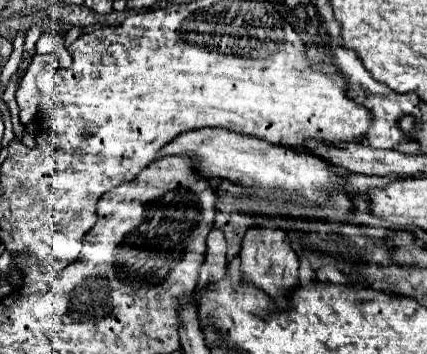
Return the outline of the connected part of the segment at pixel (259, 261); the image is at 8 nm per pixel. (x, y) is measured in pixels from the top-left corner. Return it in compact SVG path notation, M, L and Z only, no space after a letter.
M266 218L266 226L252 226L246 230L240 250L242 260L242 276L258 284L258 288L266 290L274 296L276 304L286 306L286 292L298 284L298 256L288 242L288 232L274 228L272 218Z

